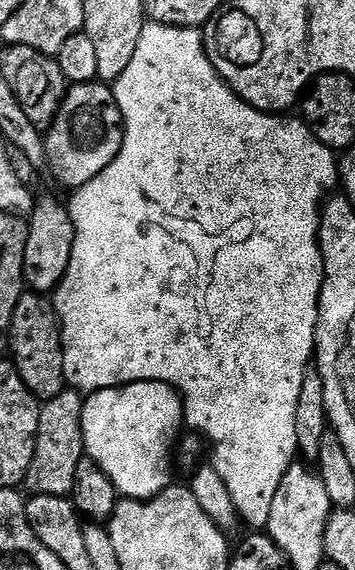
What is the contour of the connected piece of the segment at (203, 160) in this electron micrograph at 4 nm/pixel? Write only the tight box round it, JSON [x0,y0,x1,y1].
[51,20,339,531]

